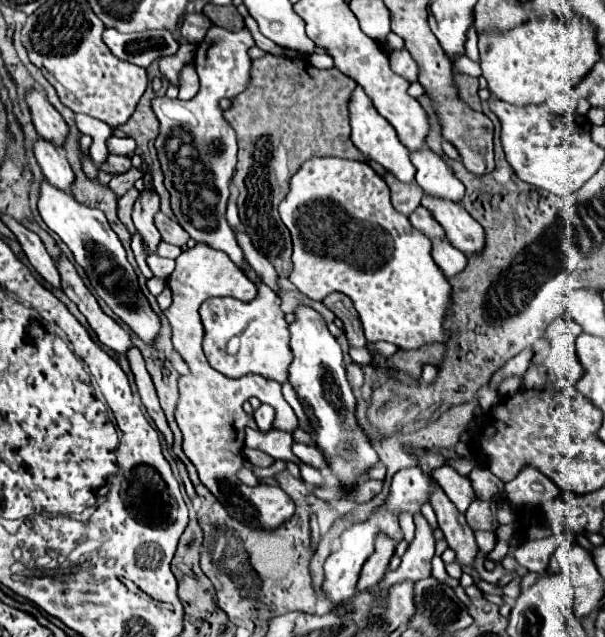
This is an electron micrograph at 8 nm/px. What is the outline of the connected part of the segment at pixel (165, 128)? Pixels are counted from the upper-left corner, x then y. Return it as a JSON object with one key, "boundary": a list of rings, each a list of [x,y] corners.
{"boundary":[[[213,25],[195,51],[195,69],[201,81],[199,93],[191,101],[169,97],[153,99],[153,111],[161,123],[155,149],[165,173],[165,187],[171,193],[171,209],[179,225],[197,243],[205,243],[227,253],[239,269],[243,269],[247,261],[237,243],[235,231],[225,219],[229,181],[237,163],[237,139],[233,127],[223,119],[219,99],[235,97],[233,93],[241,93],[247,87],[251,71],[247,49],[251,45],[255,45],[255,41],[249,29],[233,33]]]}

